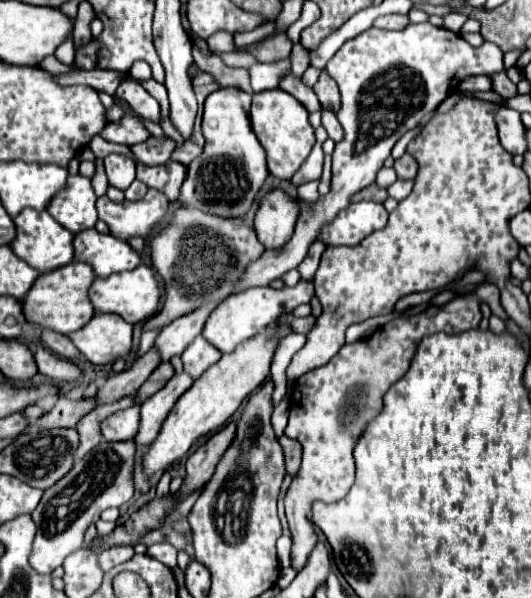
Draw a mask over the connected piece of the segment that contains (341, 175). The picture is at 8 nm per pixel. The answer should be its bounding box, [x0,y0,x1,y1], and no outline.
[235,22,505,292]

